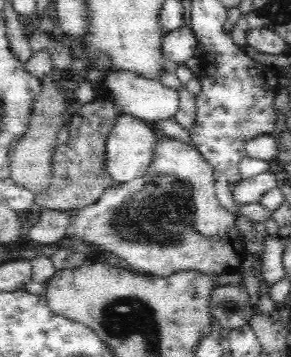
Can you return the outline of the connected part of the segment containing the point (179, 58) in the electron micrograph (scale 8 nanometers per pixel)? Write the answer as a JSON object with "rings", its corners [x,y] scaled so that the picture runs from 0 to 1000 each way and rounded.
{"rings":[[[619,70],[564,101],[560,157],[612,182],[632,179],[643,165],[667,160],[680,118],[653,70]]]}

